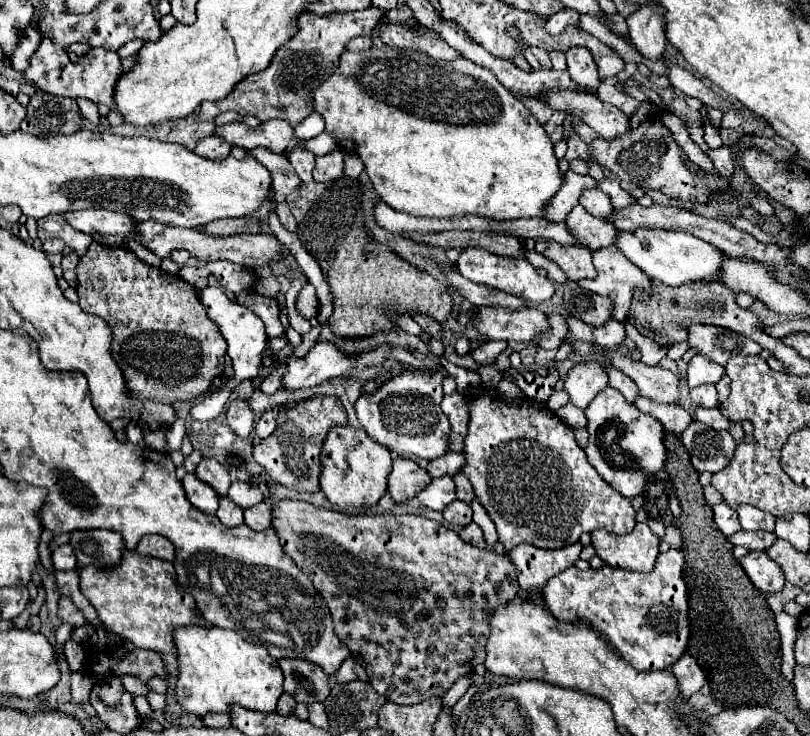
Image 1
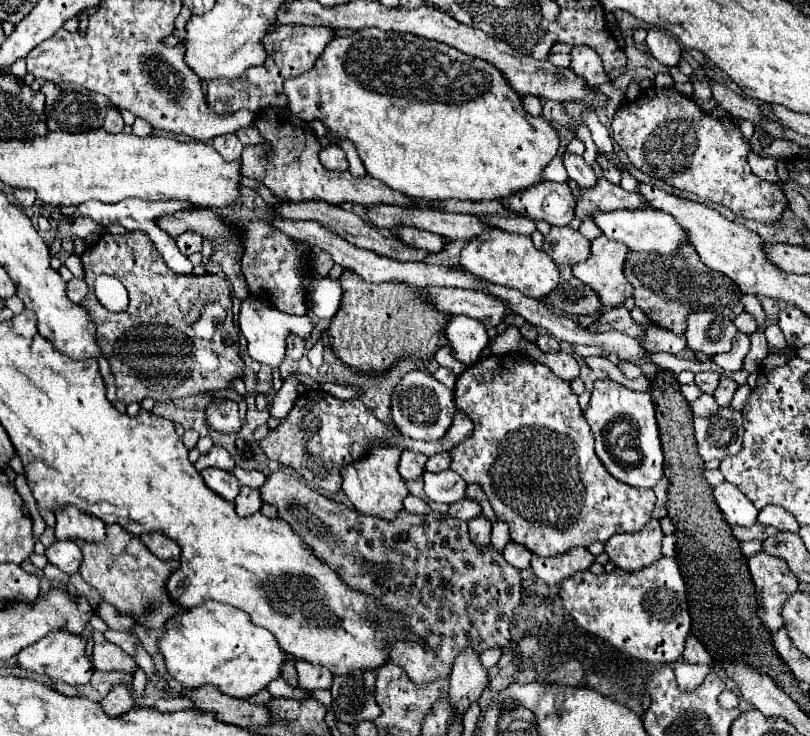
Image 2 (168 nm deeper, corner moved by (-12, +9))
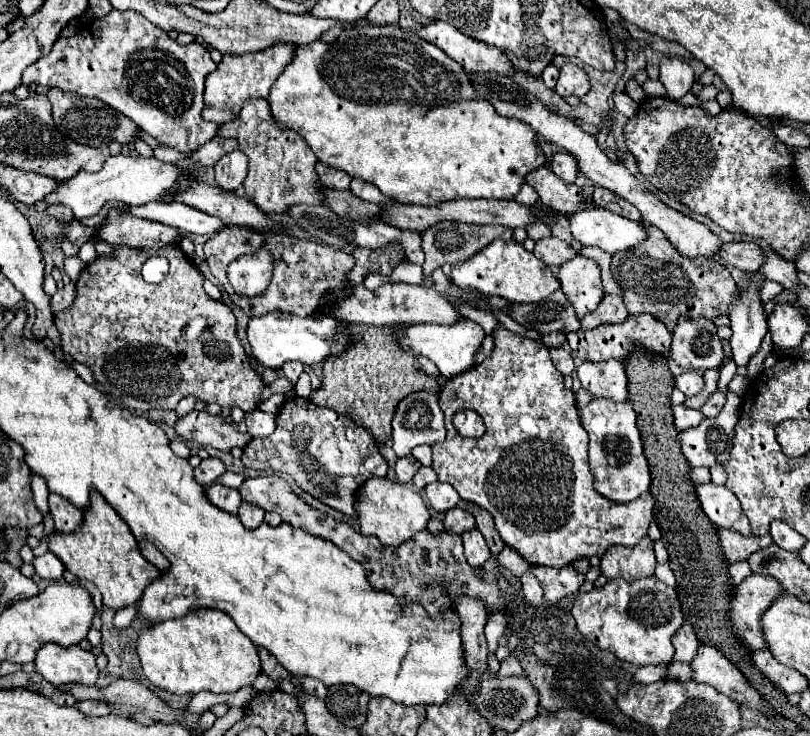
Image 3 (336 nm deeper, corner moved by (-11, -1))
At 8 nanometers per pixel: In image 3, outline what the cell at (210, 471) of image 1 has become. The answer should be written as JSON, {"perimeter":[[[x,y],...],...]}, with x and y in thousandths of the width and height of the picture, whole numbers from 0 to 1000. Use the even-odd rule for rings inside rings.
{"perimeter":[[[258,621],[258,624],[251,624],[248,632],[241,637],[241,651],[243,651],[251,662],[256,662],[256,659],[260,659],[260,656],[263,656],[270,645],[275,645],[275,643],[278,643],[275,626],[268,624],[268,621]]]}

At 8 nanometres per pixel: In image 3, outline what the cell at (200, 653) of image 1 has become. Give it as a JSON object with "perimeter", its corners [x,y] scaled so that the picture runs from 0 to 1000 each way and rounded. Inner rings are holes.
{"perimeter":[[[241,827],[223,841],[184,849],[169,865],[169,890],[179,923],[219,944],[241,944],[248,939],[285,942],[298,933],[310,933],[322,914],[315,876],[295,857],[290,844],[270,827]]]}

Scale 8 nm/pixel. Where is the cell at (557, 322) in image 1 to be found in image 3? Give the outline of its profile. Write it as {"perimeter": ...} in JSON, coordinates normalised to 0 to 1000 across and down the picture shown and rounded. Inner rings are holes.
{"perimeter":[[[747,398],[740,417],[730,425],[725,425],[717,433],[717,444],[720,447],[732,447],[737,442],[748,440],[764,440],[774,433],[774,420],[769,414],[769,404],[767,401],[752,401]]]}

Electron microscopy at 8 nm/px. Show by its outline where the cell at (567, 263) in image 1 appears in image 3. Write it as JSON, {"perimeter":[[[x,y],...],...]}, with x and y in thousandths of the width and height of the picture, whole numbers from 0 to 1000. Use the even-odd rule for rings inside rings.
{"perimeter":[[[688,322],[665,325],[660,330],[658,344],[660,344],[663,352],[675,357],[678,363],[690,363],[690,360],[695,360],[695,357],[700,357],[710,349],[710,341],[705,338],[705,333],[700,333],[698,327],[688,325]]]}

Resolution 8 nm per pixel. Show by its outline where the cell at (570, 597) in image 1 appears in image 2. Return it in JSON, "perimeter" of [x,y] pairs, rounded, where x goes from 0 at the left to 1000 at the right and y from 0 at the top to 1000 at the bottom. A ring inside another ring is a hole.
{"perimeter":[[[817,757],[807,768],[790,773],[790,776],[758,773],[753,779],[746,776],[741,781],[733,781],[728,773],[714,776],[691,792],[689,808],[696,819],[696,827],[709,838],[709,844],[719,855],[751,871],[763,885],[778,887],[780,893],[785,893],[790,898],[800,898],[800,901],[830,901],[842,893],[844,874],[852,863],[854,841],[849,836],[847,792],[844,792],[835,757]]]}

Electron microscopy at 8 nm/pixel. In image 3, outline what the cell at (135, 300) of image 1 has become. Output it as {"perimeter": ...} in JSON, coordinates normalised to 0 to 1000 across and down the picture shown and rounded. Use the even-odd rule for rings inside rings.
{"perimeter":[[[144,333],[140,349],[120,349],[100,368],[93,412],[68,428],[68,444],[75,455],[75,477],[98,493],[105,493],[115,504],[120,526],[169,564],[184,556],[216,556],[216,550],[233,537],[251,548],[295,553],[307,561],[317,556],[327,520],[310,499],[293,458],[293,433],[288,423],[278,412],[260,406],[251,393],[251,382],[253,379],[238,352],[233,352],[219,333],[174,341]],[[186,346],[199,346],[211,360],[209,374],[196,387],[184,387],[174,376],[174,360]]]}

